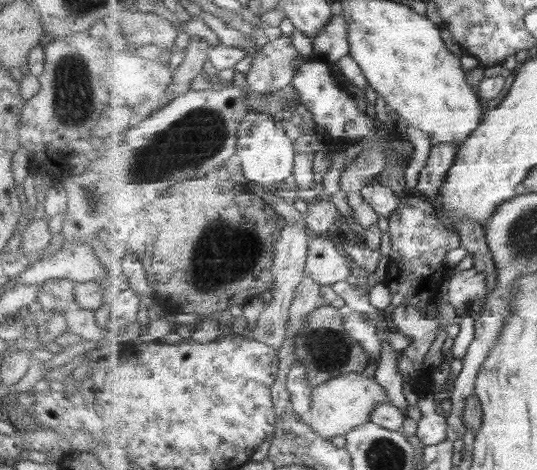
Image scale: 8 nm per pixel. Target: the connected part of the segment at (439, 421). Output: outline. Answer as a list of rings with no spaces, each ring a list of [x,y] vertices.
[[[434,393],[419,396],[417,405],[422,410],[422,419],[418,422],[417,436],[425,446],[441,444],[448,440],[449,421],[447,416],[437,412],[438,404]]]

